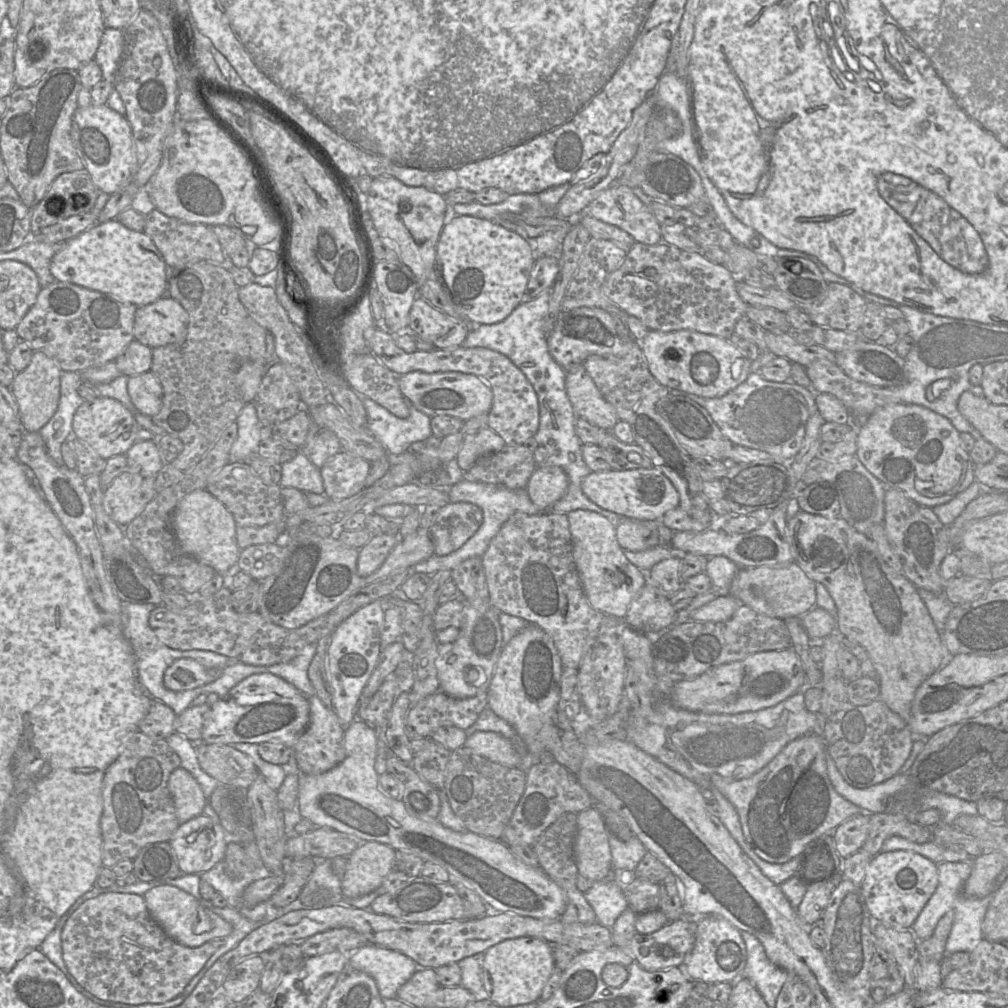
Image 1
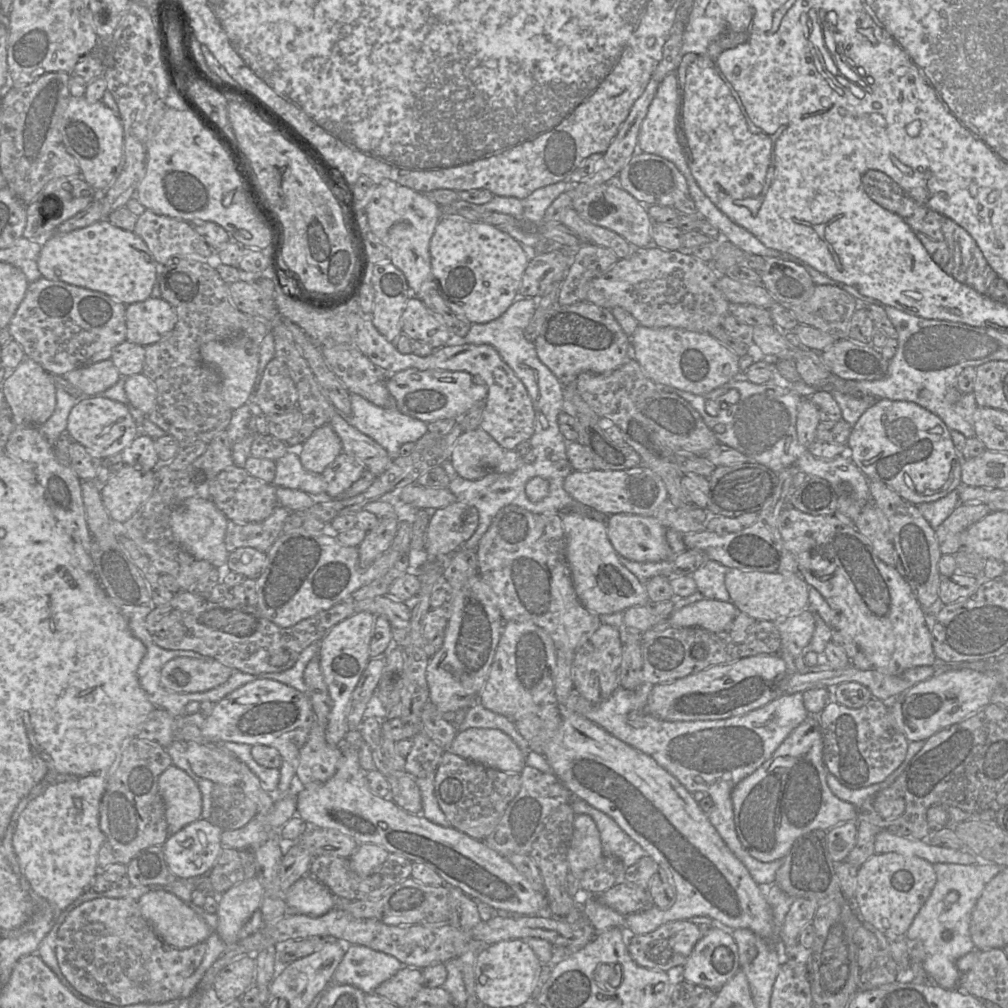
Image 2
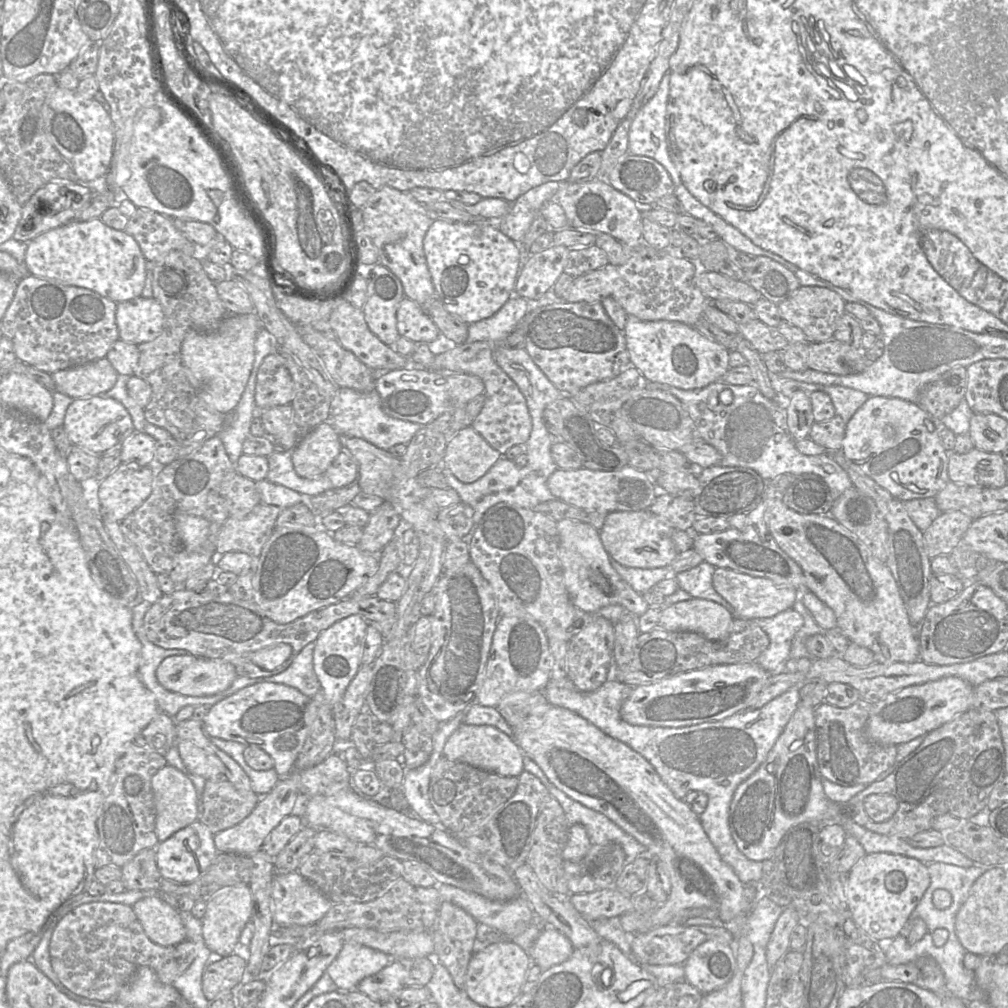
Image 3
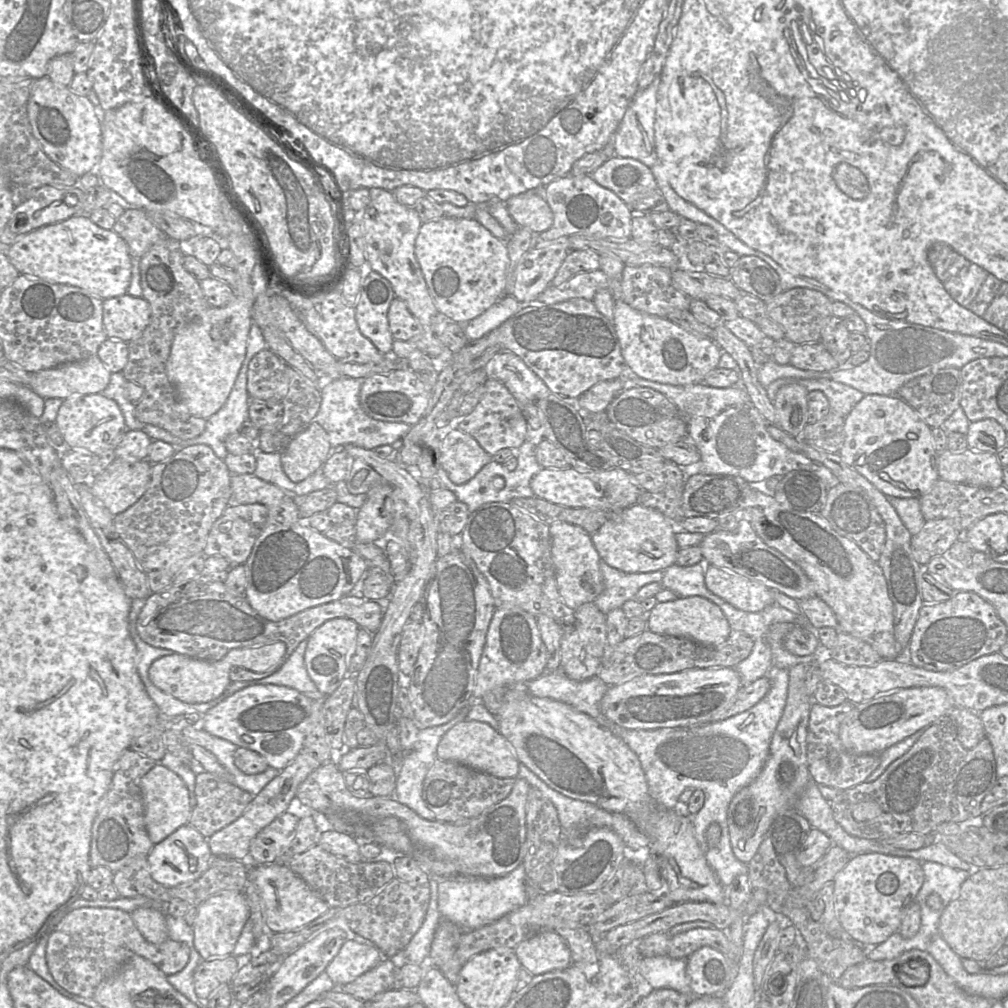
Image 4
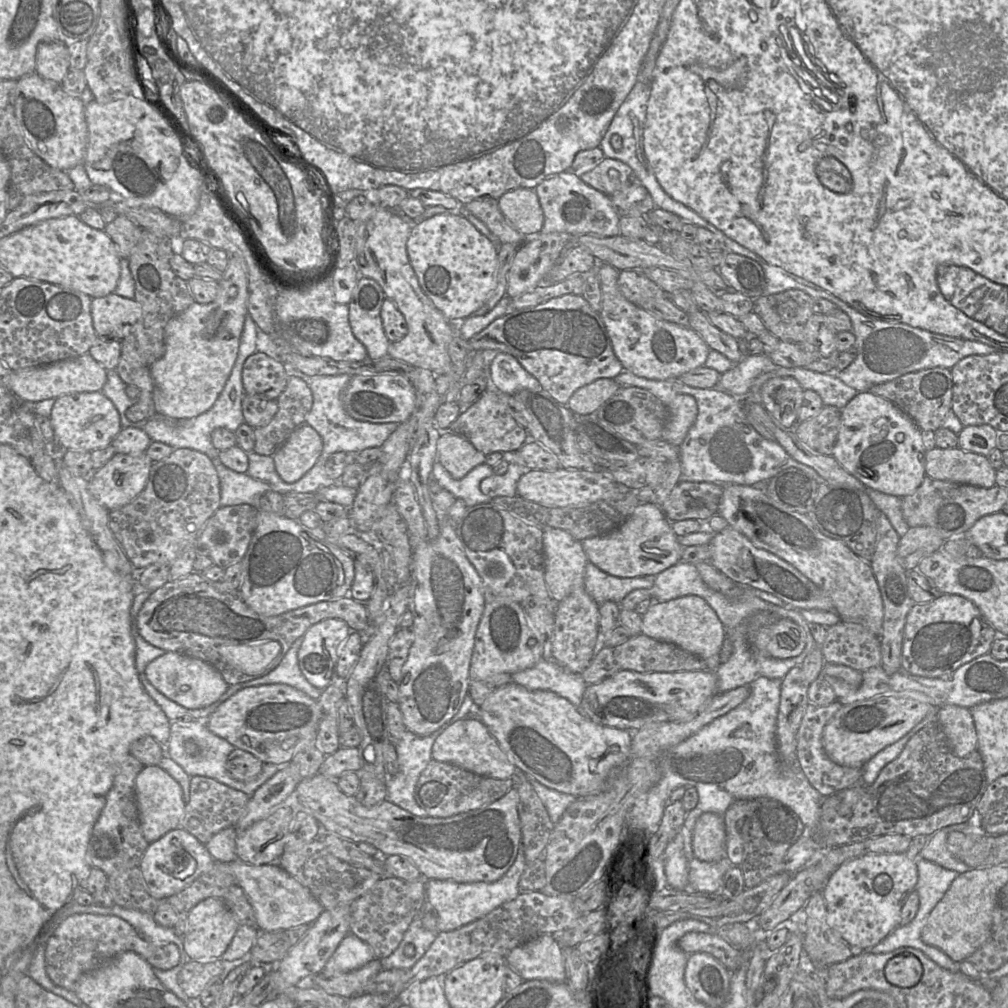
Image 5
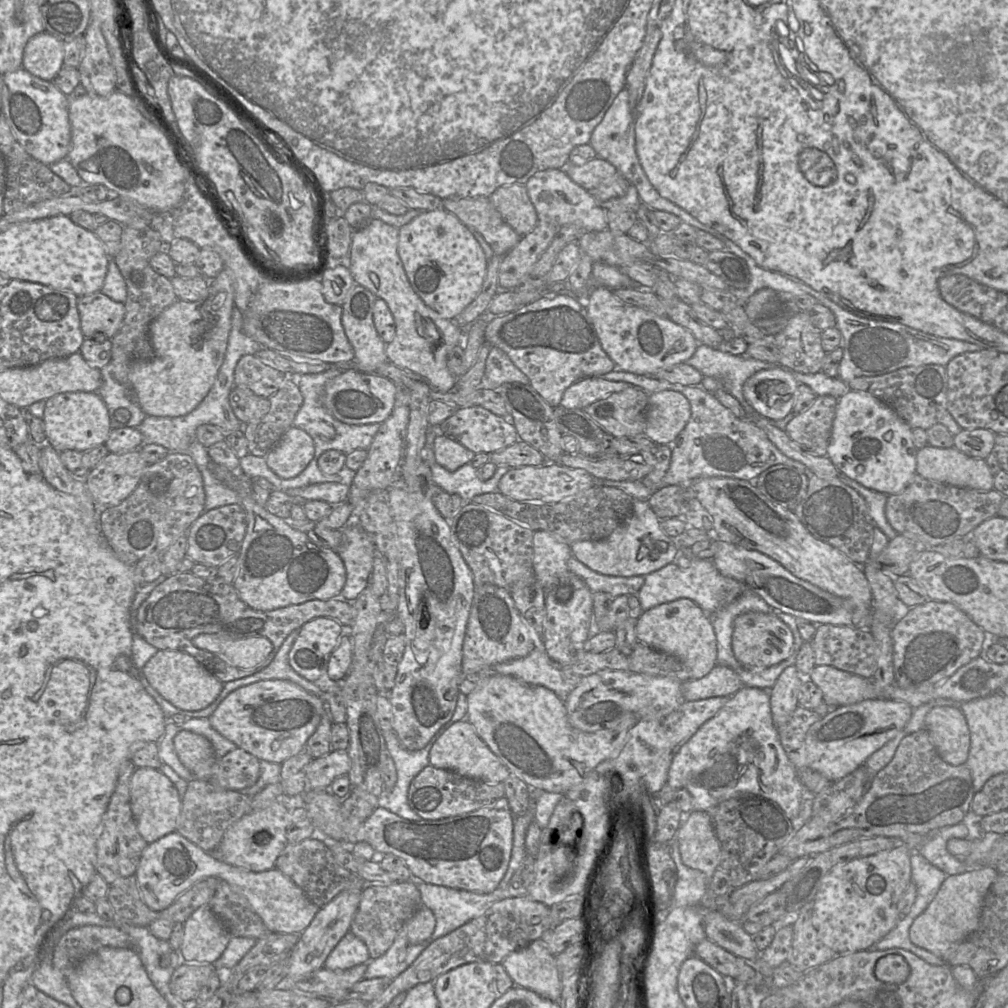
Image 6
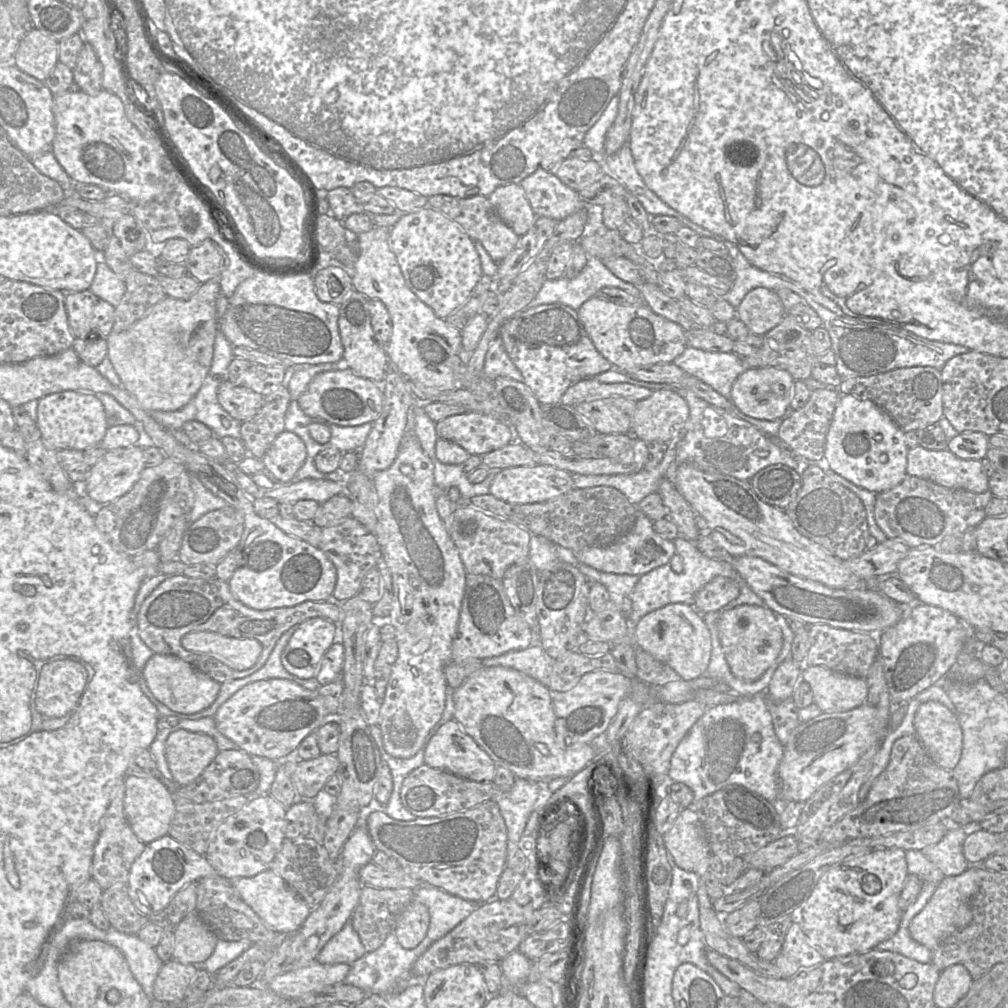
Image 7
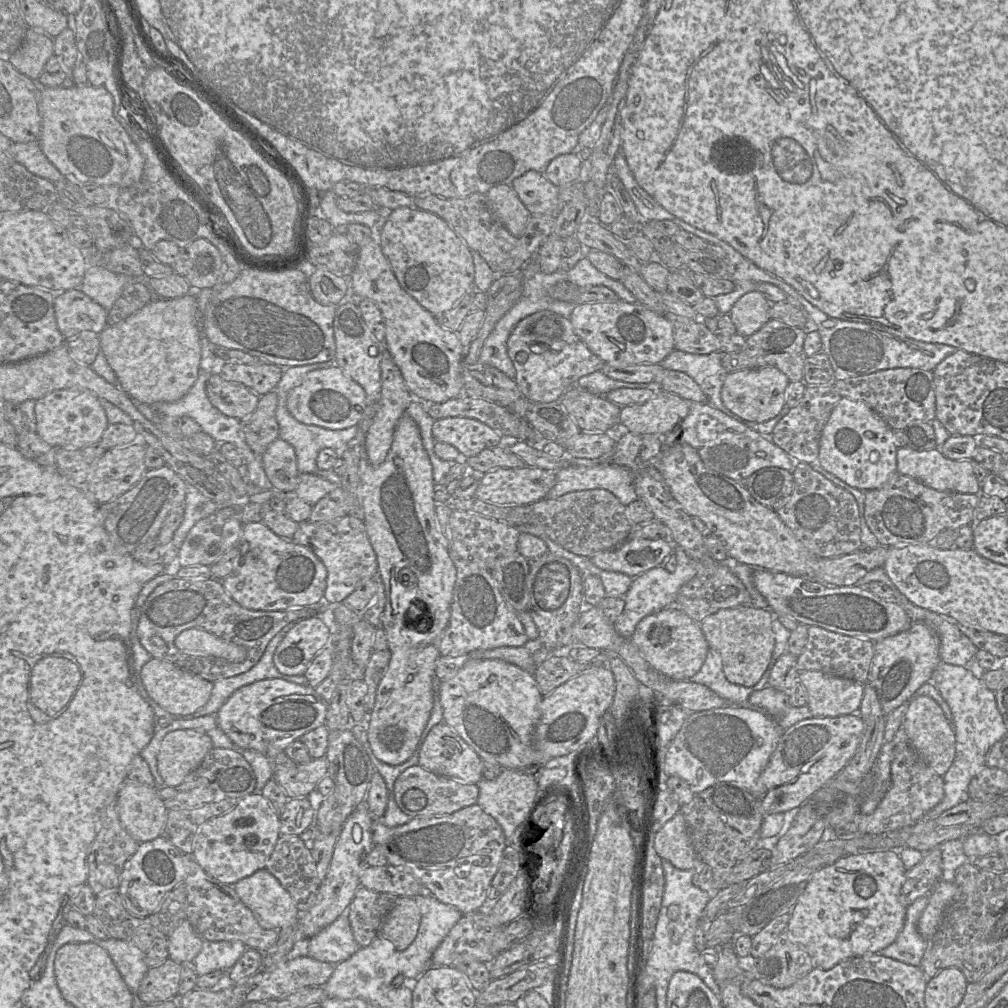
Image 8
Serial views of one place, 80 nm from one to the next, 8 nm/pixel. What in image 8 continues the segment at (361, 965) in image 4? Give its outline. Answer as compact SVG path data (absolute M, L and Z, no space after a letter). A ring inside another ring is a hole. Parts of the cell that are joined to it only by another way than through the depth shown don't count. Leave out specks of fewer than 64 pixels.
M347 909L338 918L308 941L308 954L320 962L338 964L359 950L355 941Z

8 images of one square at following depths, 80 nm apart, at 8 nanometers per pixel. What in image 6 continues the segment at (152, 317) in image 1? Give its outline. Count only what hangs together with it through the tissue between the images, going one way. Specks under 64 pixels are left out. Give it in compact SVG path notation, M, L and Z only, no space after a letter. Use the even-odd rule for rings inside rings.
M102 292L79 296L77 308L85 339L98 342L111 339L120 329L125 316L124 303L116 302Z

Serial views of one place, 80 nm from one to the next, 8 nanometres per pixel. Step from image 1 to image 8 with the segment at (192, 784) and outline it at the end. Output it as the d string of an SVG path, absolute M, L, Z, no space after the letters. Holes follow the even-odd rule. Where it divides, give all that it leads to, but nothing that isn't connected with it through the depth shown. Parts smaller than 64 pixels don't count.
M125 781L118 795L122 826L139 844L162 836L168 809L154 786Z

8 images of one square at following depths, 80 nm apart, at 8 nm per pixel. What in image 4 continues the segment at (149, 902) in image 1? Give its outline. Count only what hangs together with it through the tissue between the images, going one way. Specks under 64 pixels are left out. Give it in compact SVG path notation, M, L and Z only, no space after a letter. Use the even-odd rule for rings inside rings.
M139 907L131 914L135 926L152 944L161 944L168 939L167 916L160 909Z

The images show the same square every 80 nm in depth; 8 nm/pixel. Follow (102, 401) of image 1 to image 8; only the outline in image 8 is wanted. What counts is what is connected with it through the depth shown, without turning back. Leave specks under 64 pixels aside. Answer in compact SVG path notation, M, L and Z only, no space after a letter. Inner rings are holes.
M87 389L54 390L36 400L34 412L36 433L54 448L80 450L100 441L109 425L100 398Z

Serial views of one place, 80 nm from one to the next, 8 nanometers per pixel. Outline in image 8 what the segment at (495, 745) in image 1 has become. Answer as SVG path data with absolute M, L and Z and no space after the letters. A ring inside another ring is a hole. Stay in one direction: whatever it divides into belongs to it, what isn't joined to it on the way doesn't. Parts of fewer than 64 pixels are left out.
M444 721L434 725L423 740L418 765L439 776L451 778L463 784L478 784L483 779L483 760Z

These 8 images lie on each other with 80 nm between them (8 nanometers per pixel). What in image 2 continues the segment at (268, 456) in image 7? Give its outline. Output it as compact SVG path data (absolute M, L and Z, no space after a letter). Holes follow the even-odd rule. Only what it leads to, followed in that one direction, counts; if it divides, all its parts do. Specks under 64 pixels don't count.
M325 424L317 428L297 451L305 470L322 474L342 452L342 444L334 429L329 424Z

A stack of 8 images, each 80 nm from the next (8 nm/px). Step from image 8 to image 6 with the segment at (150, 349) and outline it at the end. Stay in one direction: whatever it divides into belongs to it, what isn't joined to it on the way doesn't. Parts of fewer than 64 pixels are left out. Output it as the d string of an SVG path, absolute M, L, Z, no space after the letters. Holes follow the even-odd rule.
M224 269L209 280L208 295L199 301L178 299L150 324L154 356L131 362L130 385L137 404L148 416L178 417L193 411L207 396L224 361L232 325L233 273Z

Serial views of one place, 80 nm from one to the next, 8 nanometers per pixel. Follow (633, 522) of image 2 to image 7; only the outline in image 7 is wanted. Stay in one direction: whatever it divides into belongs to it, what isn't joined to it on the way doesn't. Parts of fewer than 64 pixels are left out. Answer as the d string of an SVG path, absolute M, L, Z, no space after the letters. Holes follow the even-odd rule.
M637 510L637 518L631 529L617 541L607 546L574 550L573 554L581 563L601 572L641 576L657 567L668 564L676 554L674 541L656 533L653 523L646 515Z

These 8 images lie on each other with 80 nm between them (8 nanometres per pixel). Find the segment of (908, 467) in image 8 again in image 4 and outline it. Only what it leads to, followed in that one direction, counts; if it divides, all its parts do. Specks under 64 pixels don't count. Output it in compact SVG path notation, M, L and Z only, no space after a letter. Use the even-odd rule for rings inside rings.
M948 449L937 456L938 476L941 480L962 483L975 487L997 488L1003 485L1003 468L996 454L966 449L963 452L952 452Z

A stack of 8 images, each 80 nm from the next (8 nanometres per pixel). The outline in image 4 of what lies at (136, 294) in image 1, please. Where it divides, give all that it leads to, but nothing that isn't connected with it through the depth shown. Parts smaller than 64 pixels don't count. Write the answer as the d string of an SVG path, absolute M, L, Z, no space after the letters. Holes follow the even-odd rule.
M75 215L19 236L6 255L22 275L76 286L102 300L126 294L131 281L127 243L116 232L94 224L88 215Z

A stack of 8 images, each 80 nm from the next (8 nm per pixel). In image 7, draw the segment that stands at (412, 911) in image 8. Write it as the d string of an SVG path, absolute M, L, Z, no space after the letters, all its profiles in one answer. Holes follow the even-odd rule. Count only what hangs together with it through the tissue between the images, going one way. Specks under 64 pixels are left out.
M411 902L399 915L393 934L405 949L413 949L425 938L430 922L428 908Z

